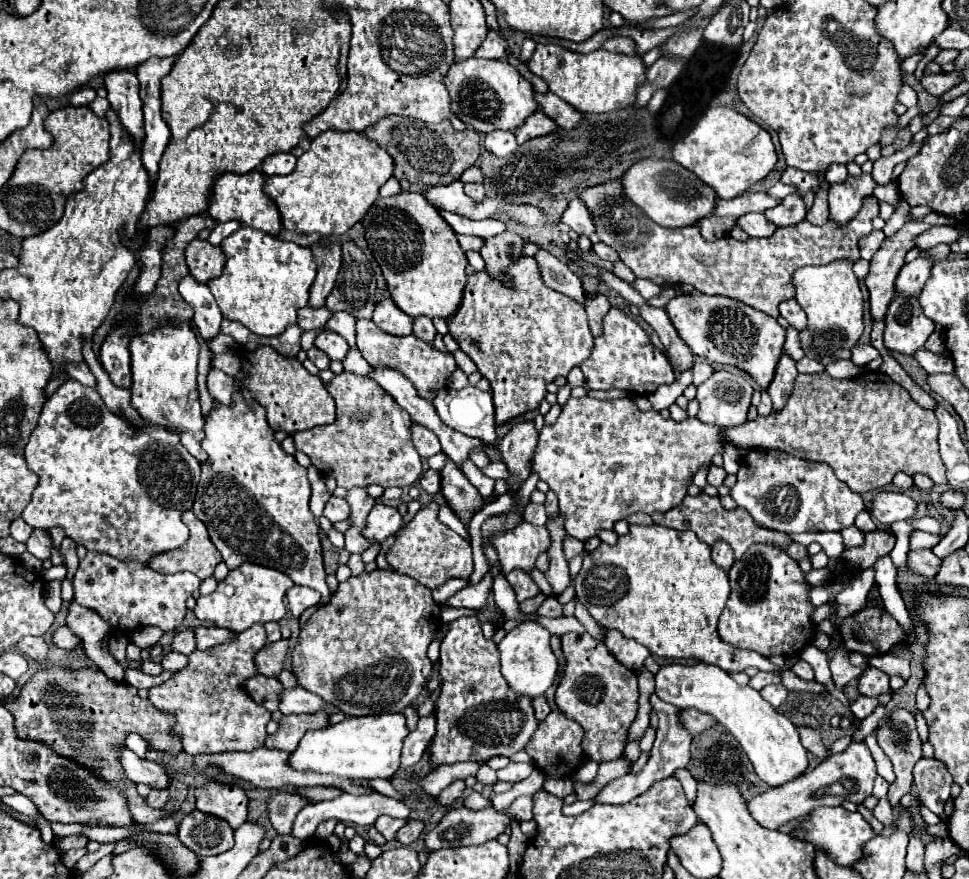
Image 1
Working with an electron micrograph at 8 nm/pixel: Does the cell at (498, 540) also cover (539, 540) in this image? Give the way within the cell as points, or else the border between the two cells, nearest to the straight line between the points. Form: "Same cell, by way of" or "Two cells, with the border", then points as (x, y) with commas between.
Same cell, by way of (527, 538)

